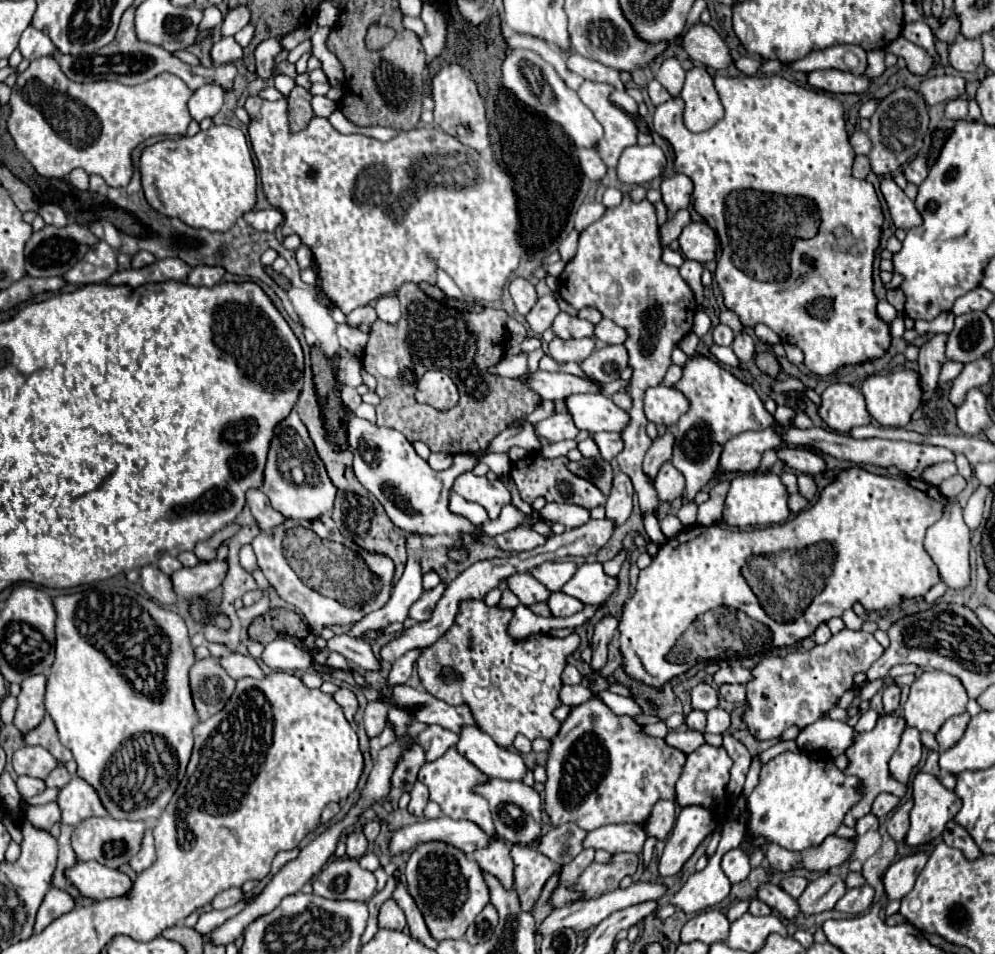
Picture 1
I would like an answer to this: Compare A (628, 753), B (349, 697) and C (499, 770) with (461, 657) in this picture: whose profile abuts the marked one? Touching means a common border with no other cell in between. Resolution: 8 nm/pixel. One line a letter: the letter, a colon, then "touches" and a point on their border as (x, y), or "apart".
A: touches (558, 731)
B: apart
C: touches (492, 738)

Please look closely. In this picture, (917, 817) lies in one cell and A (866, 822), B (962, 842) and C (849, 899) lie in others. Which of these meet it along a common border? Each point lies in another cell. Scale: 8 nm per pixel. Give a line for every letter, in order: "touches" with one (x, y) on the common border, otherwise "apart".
A: apart
B: touches (944, 826)
C: apart

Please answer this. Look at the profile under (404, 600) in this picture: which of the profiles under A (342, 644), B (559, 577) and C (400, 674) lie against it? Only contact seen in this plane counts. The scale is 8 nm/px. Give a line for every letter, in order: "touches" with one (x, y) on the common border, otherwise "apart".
A: touches (355, 638)
B: apart
C: apart

